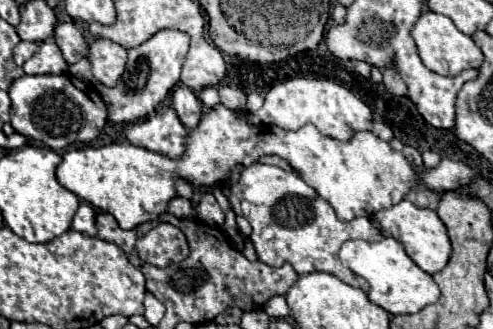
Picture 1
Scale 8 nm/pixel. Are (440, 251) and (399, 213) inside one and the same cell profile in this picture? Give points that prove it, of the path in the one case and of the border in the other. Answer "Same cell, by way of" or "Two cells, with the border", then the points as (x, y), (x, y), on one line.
Same cell, by way of (424, 244), (410, 226), (397, 216)

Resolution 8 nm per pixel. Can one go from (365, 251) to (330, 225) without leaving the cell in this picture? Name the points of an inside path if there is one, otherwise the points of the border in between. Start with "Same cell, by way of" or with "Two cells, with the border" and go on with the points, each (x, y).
Two cells, with the border (355, 239), (344, 242), (338, 252), (338, 256), (345, 267), (348, 267), (354, 274), (368, 281), (370, 289), (367, 293)

